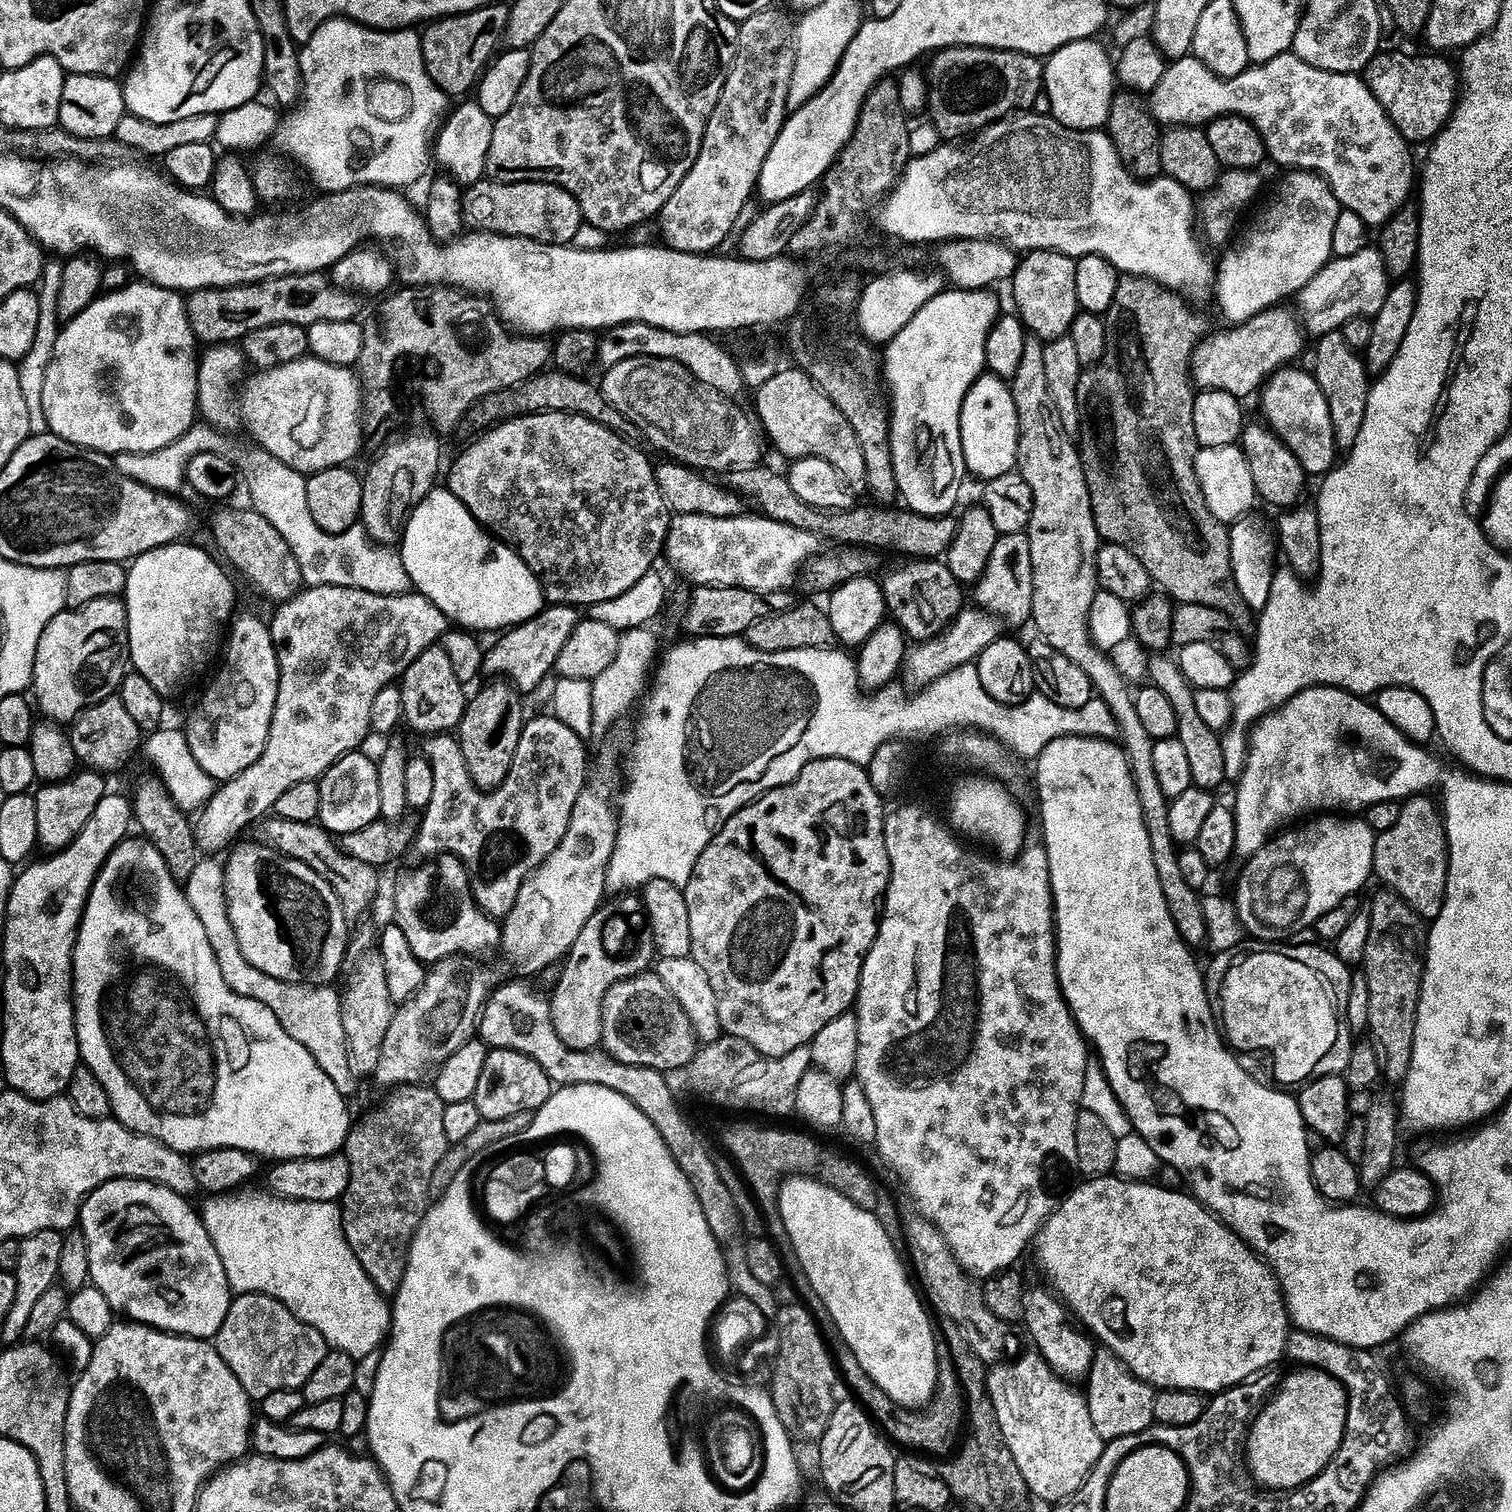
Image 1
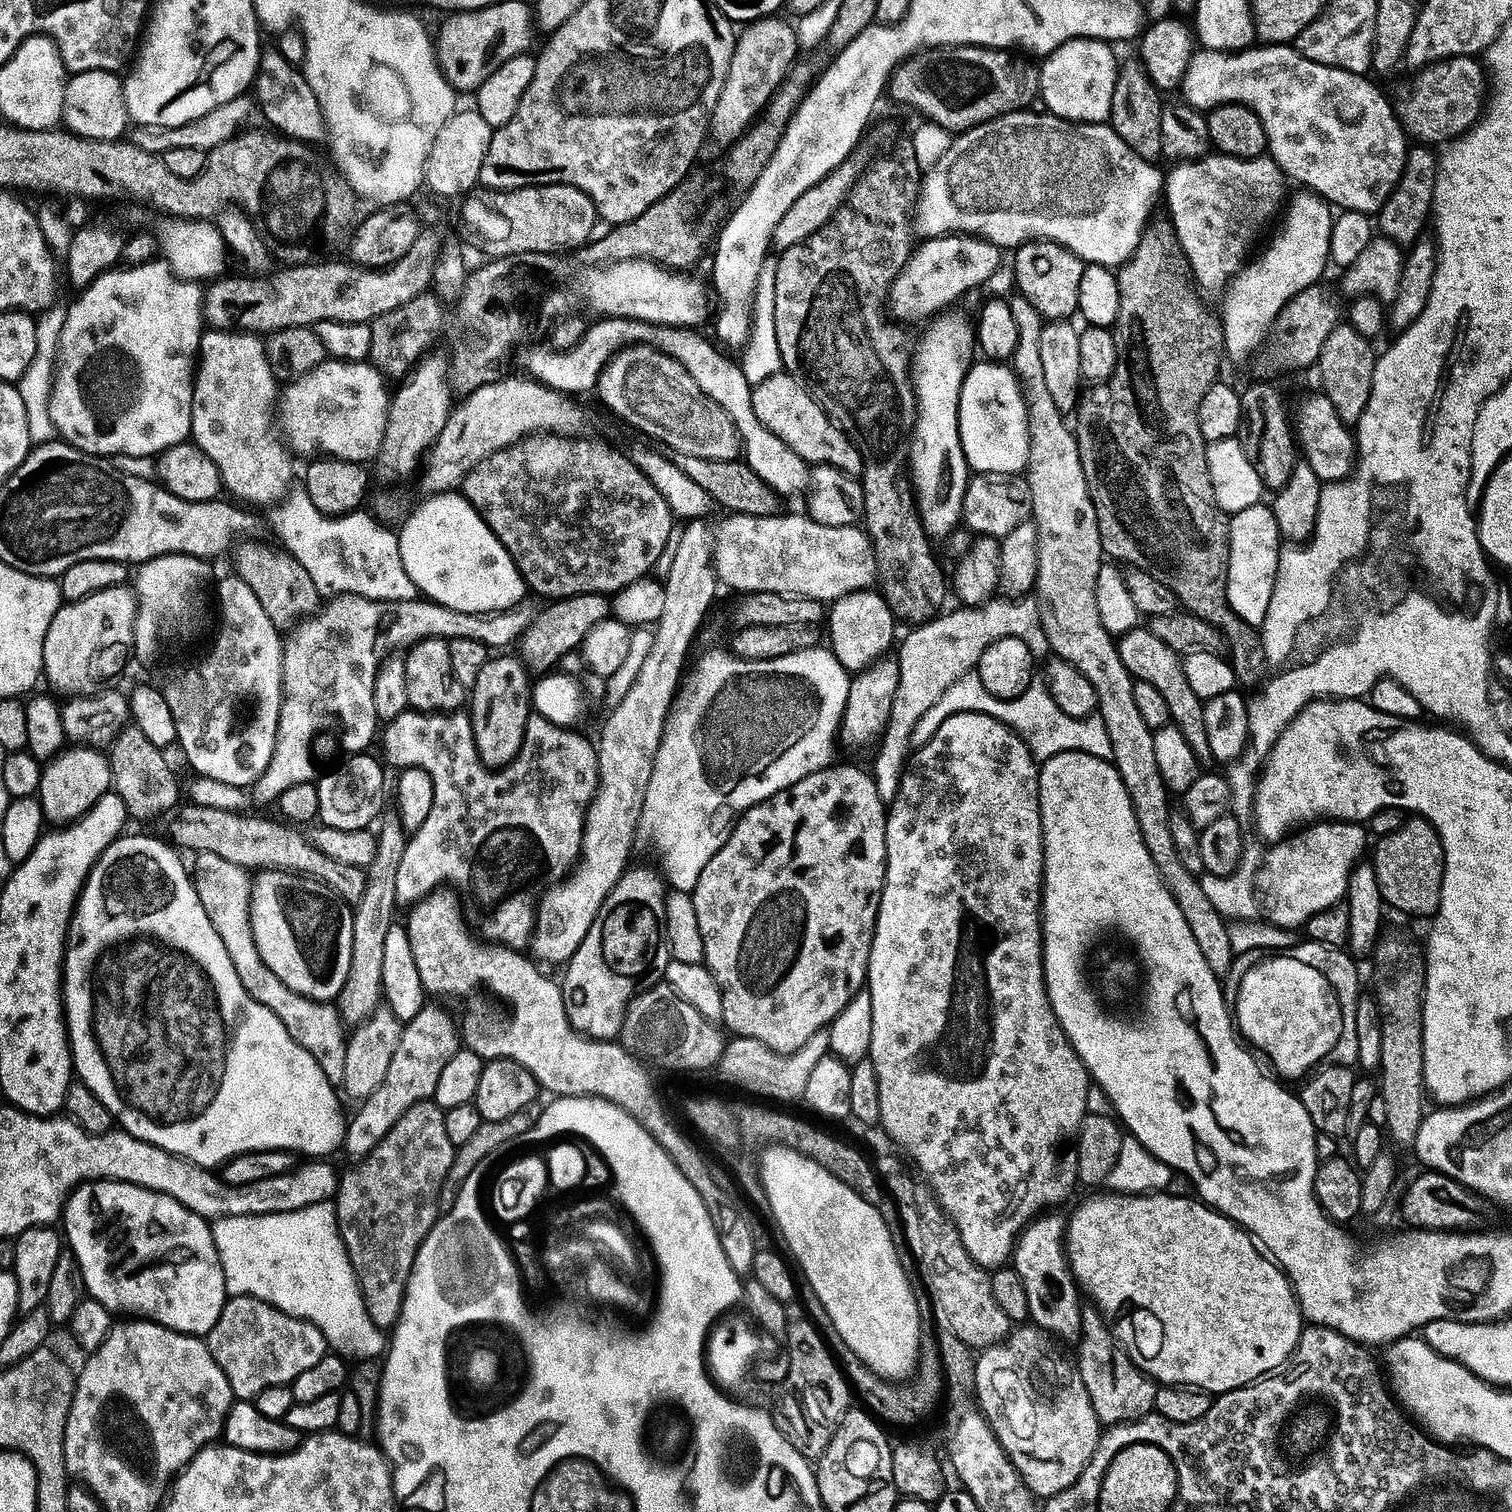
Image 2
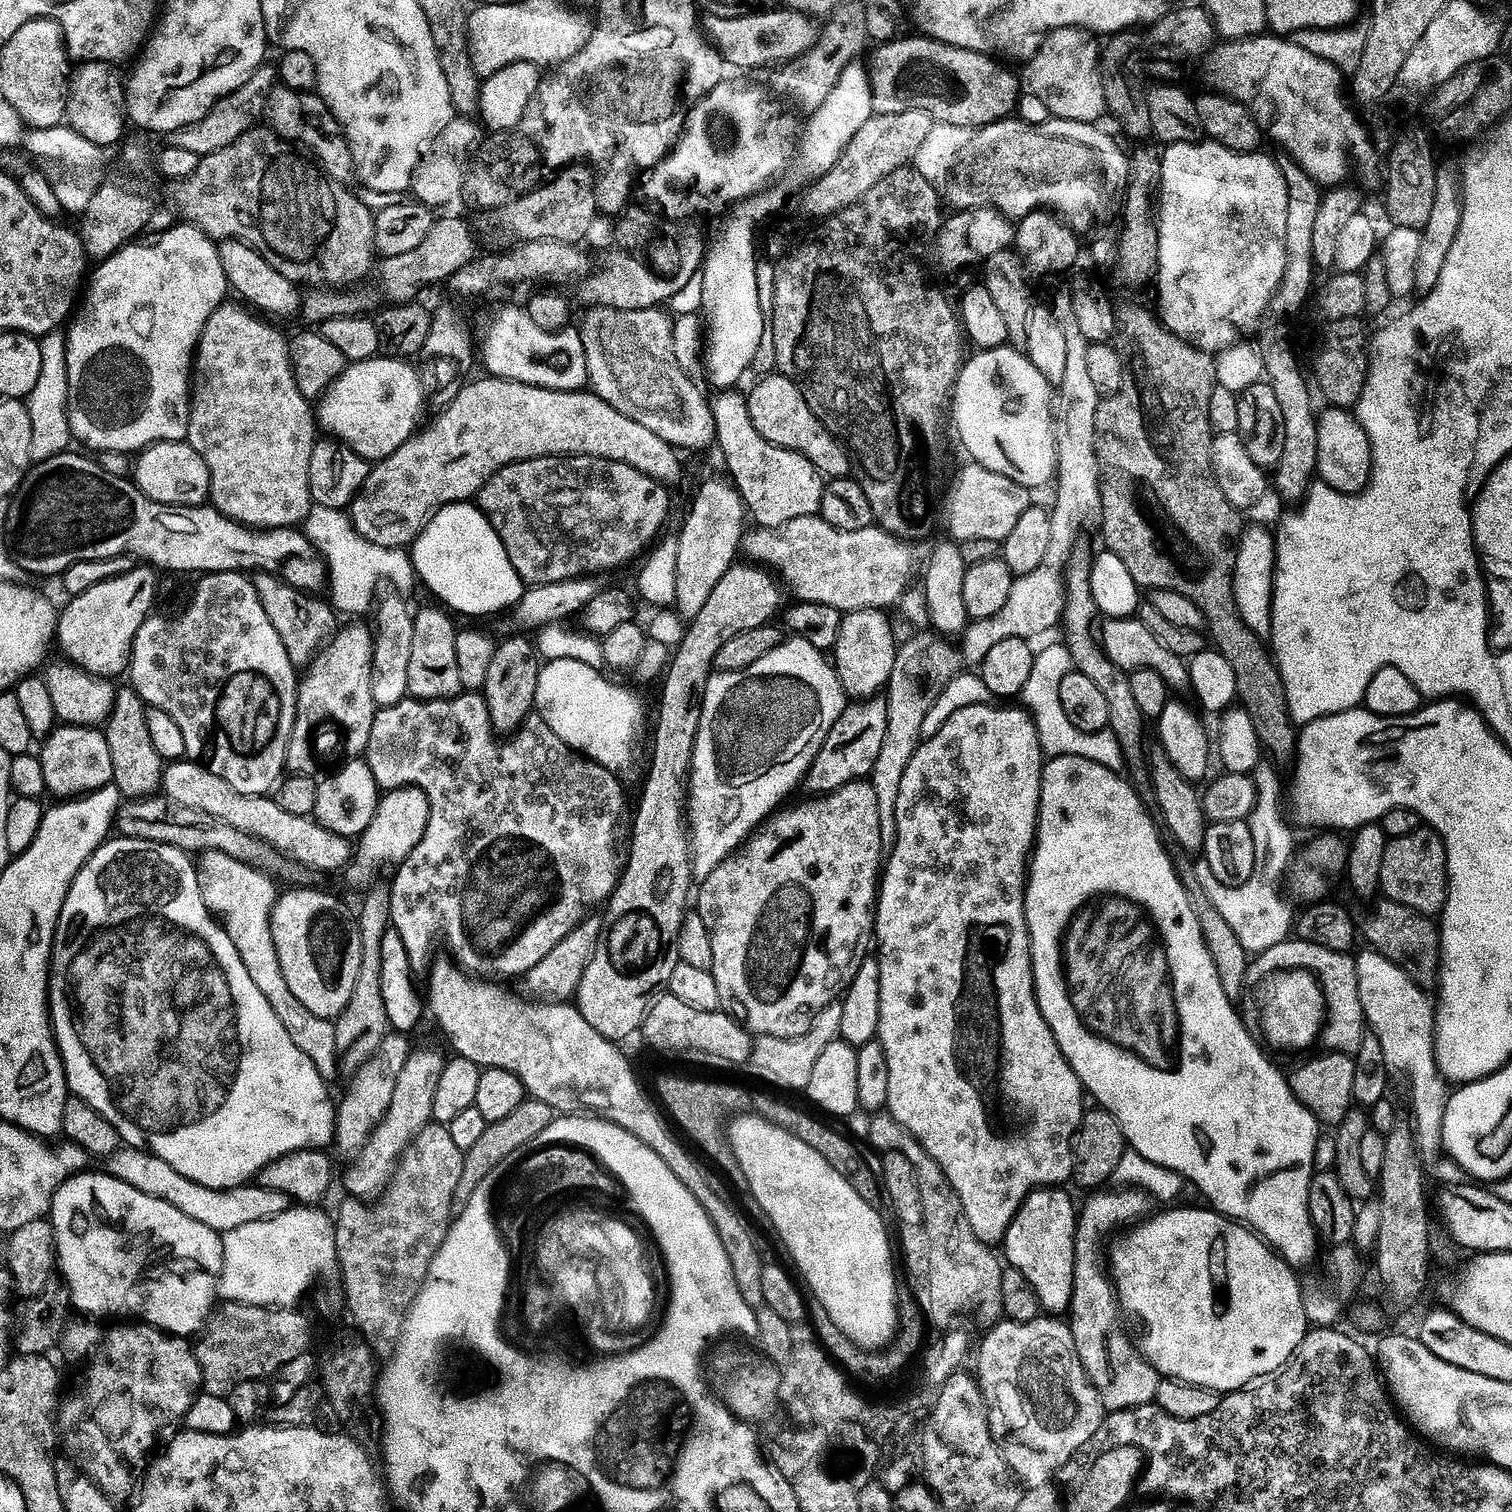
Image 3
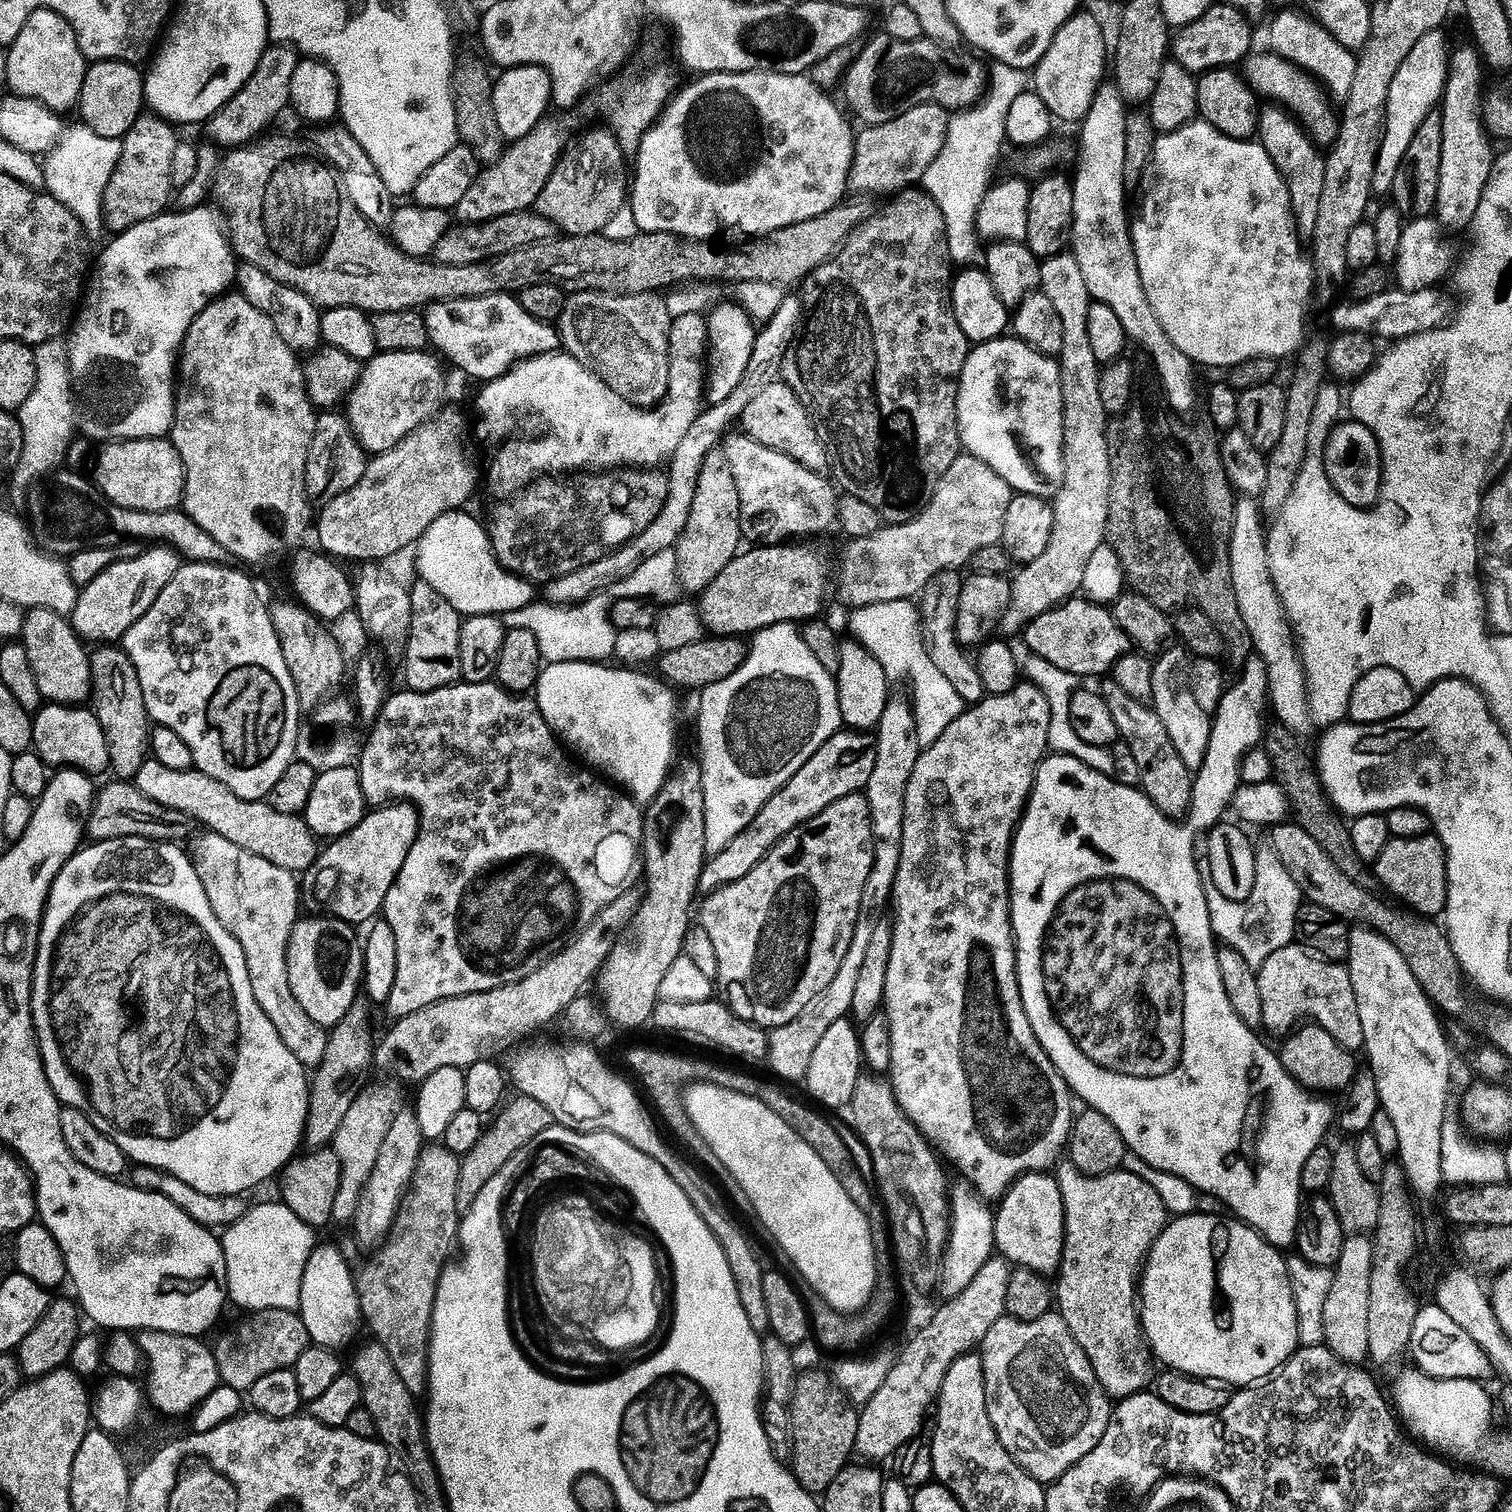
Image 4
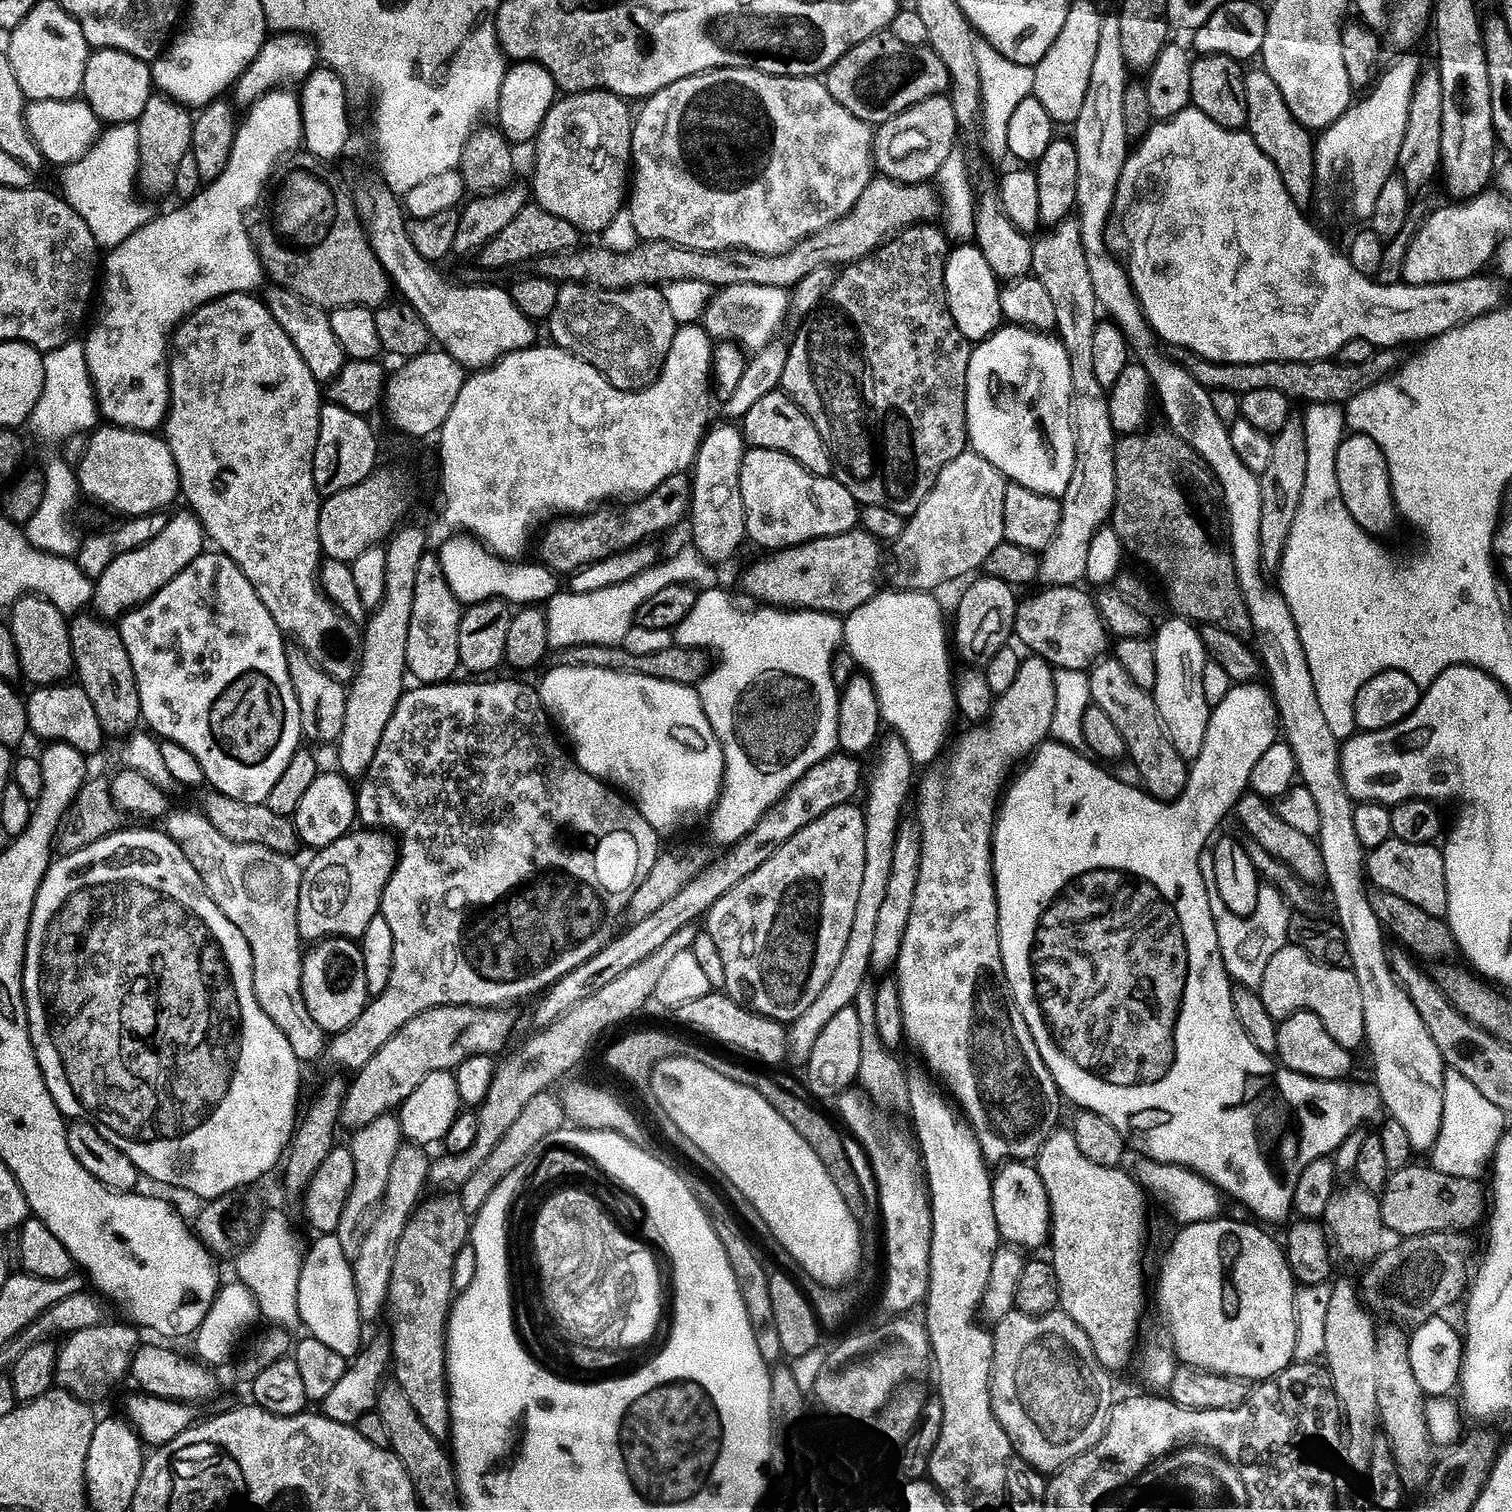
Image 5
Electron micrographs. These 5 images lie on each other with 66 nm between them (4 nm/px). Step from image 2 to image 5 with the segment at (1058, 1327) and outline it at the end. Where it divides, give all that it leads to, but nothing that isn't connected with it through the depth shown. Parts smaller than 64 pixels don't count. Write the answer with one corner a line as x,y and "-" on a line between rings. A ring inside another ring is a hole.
1008,1162
992,1177
994,1218
998,1218
998,1230
1005,1245
1029,1250
1049,1243
1052,1235
1052,1211
1050,1198
1038,1170
1028,1162

